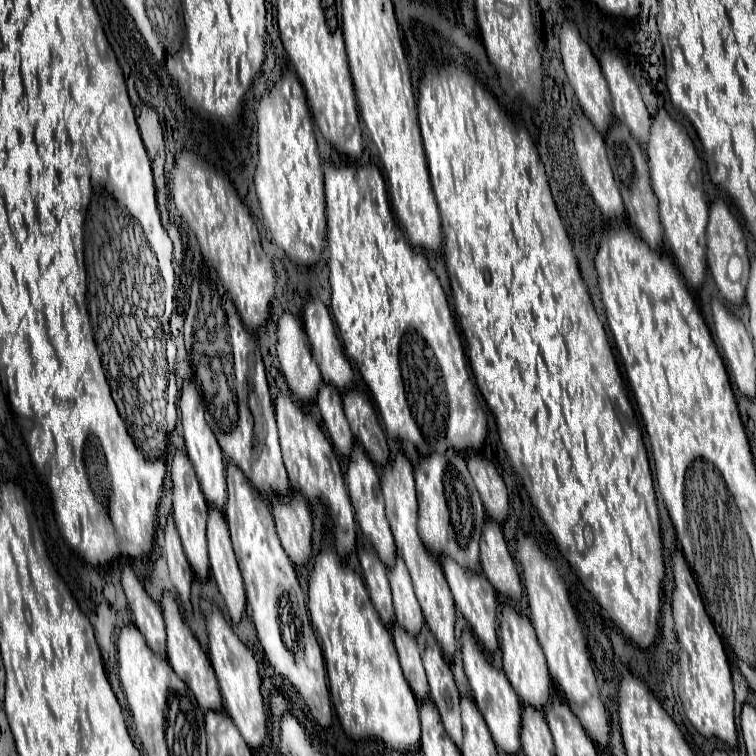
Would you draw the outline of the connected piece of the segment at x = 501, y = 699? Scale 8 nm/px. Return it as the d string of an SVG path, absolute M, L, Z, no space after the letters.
M465 631L463 637L461 637L461 645L463 645L463 667L465 667L465 675L467 675L471 691L473 691L473 701L479 707L497 749L505 751L509 755L519 755L519 751L521 751L521 741L519 741L521 701L519 701L517 693L513 693L513 687L509 685L509 681L505 681L505 673L497 671L485 659L485 655L483 655L481 647L477 645L473 633Z

